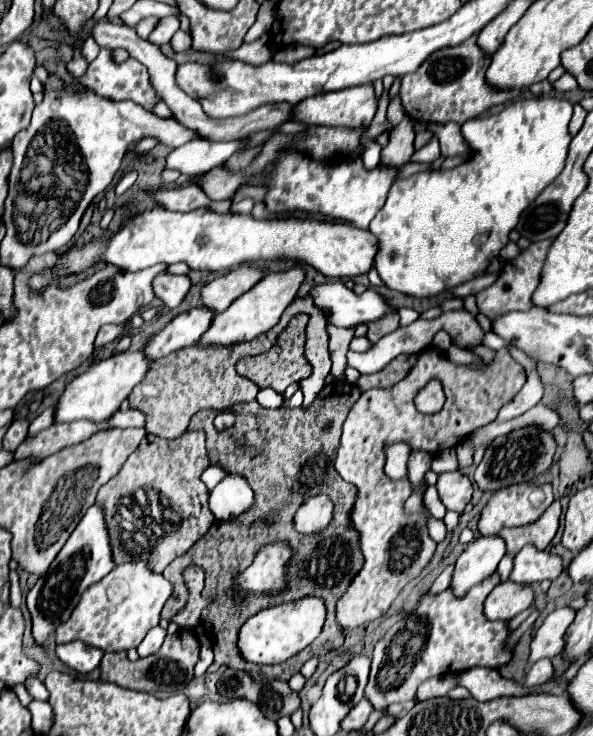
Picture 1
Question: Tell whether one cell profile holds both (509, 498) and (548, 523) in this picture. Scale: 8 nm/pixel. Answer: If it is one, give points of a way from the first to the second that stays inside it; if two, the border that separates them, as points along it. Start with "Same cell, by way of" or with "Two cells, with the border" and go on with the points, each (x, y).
Two cells, with the border (497, 535), (503, 528), (523, 527), (535, 523), (557, 497)

